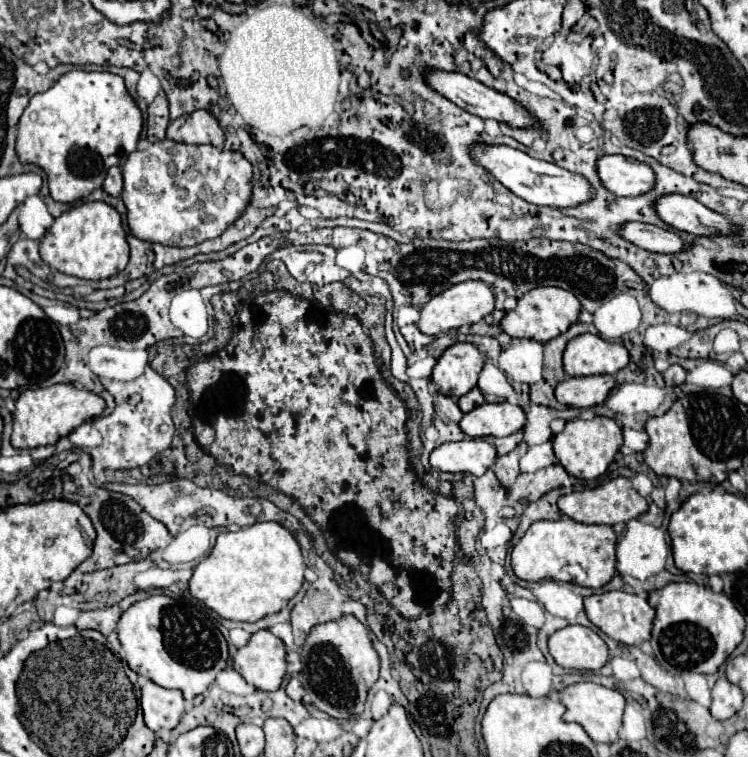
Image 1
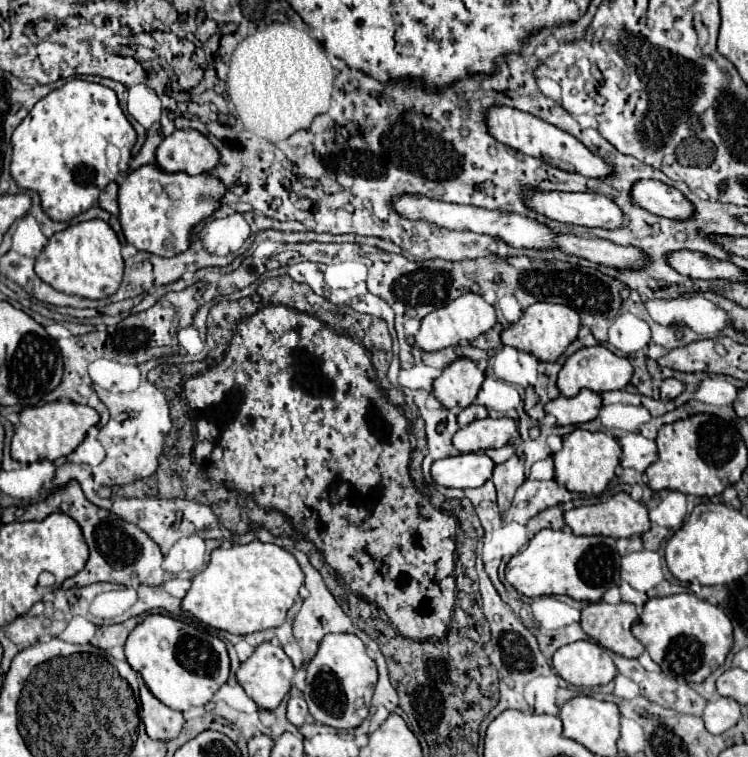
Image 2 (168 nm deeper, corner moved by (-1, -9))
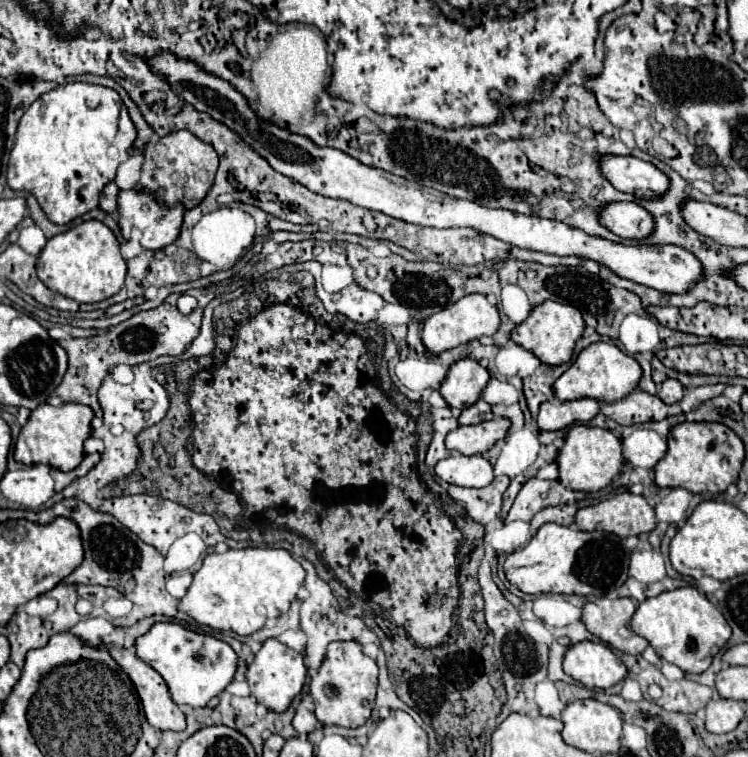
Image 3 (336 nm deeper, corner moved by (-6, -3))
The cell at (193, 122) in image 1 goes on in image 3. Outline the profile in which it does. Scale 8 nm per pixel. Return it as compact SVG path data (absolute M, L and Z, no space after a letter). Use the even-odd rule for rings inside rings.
M174 131L156 143L150 141L144 149L144 163L140 167L140 181L134 185L136 191L150 191L158 203L168 207L182 205L186 211L200 205L208 189L214 183L218 169L218 155L208 145L194 137L190 131Z

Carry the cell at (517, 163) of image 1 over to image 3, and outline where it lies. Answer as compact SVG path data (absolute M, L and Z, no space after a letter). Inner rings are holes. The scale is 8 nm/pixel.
M610 203L600 211L600 223L622 239L644 239L654 233L654 217L638 203Z

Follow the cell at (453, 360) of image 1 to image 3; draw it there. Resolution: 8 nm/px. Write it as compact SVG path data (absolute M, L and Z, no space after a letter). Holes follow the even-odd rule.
M462 359L454 363L440 387L440 395L450 407L466 409L480 399L490 375L474 359Z

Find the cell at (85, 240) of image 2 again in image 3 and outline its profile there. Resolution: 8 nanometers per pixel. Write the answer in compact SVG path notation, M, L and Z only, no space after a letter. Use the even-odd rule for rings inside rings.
M84 221L56 237L42 249L38 263L38 279L50 289L78 303L98 303L116 295L124 287L126 261L120 255L120 243L114 233L100 221Z

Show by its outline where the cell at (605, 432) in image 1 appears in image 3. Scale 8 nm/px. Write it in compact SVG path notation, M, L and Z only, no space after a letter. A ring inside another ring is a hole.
M574 425L564 441L564 447L558 453L556 465L560 471L560 483L564 487L570 487L572 491L600 491L606 487L612 477L620 471L624 463L622 457L622 443L620 439L608 431L608 429L598 429L598 427L586 427L586 425Z

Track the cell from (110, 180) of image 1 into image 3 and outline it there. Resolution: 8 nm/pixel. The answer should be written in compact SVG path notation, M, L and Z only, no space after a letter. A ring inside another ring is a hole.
M108 183L104 189L102 189L102 195L100 195L100 209L102 211L106 211L106 213L110 213L110 215L114 215L116 211L118 211L118 203L116 203L116 199L118 199L118 187L116 187L116 183Z

